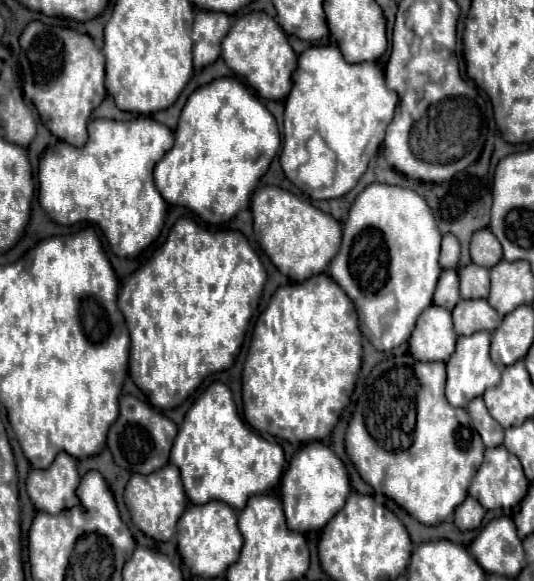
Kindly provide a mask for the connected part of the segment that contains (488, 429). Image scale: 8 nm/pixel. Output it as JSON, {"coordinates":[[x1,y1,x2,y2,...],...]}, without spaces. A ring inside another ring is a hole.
{"coordinates":[[478,396,474,398,470,404,468,404,468,414,474,422,474,428,478,430,478,434,482,436,484,440,484,446,486,448,492,448,492,446,500,446,502,440,504,440,504,428,488,414,486,406,484,406,484,400]]}

